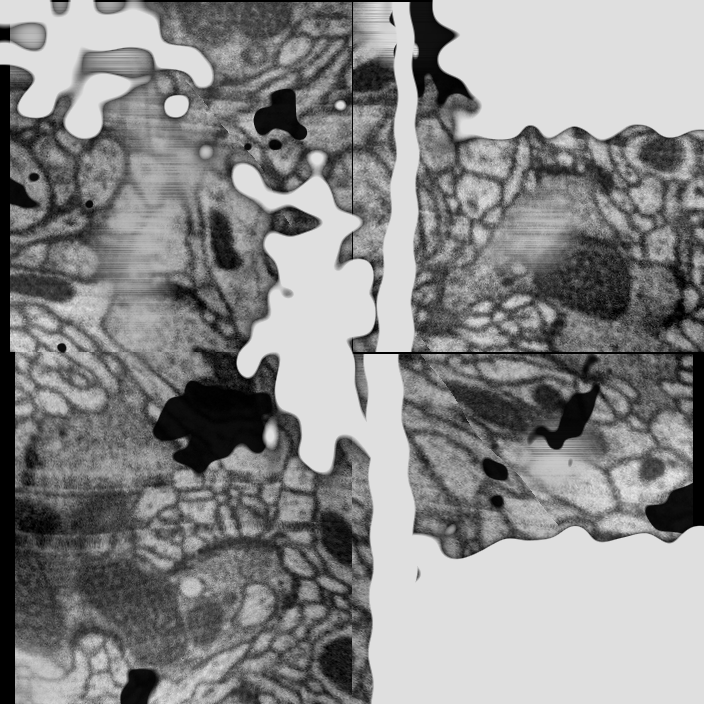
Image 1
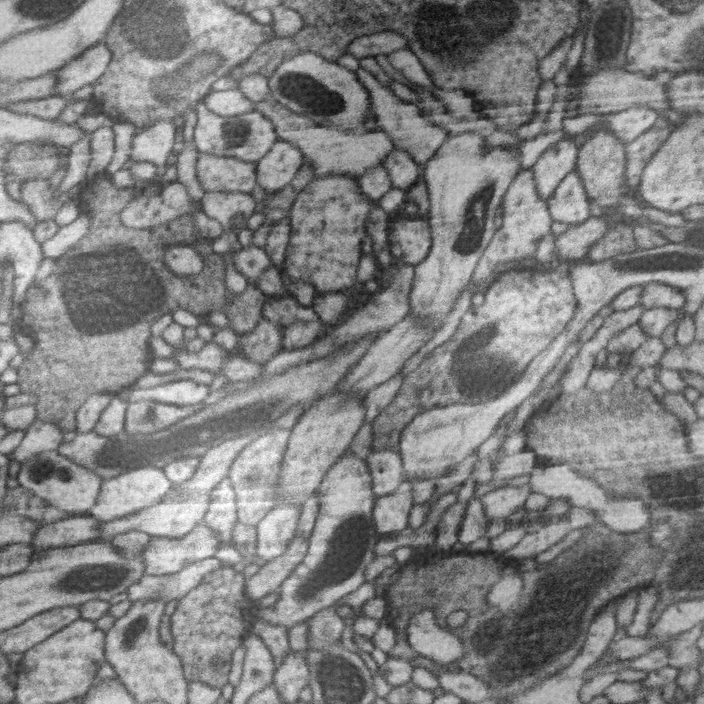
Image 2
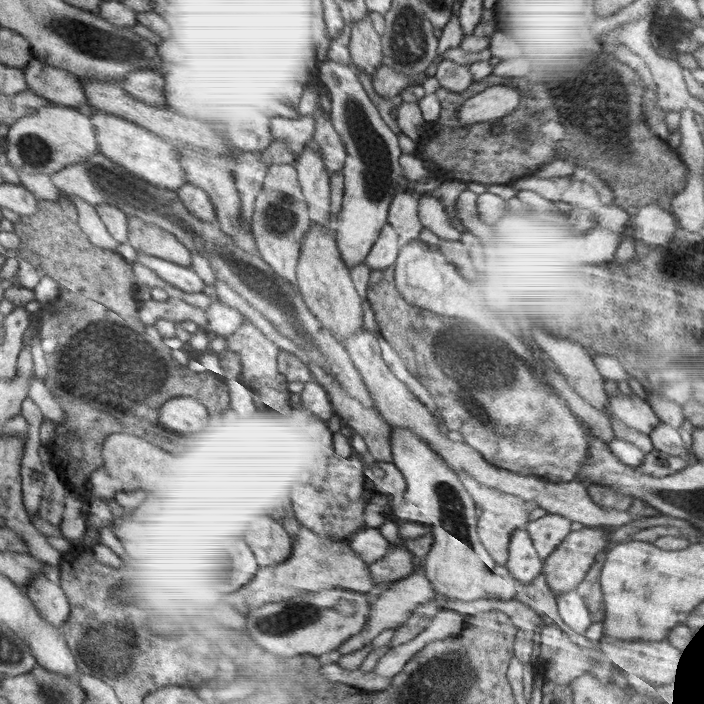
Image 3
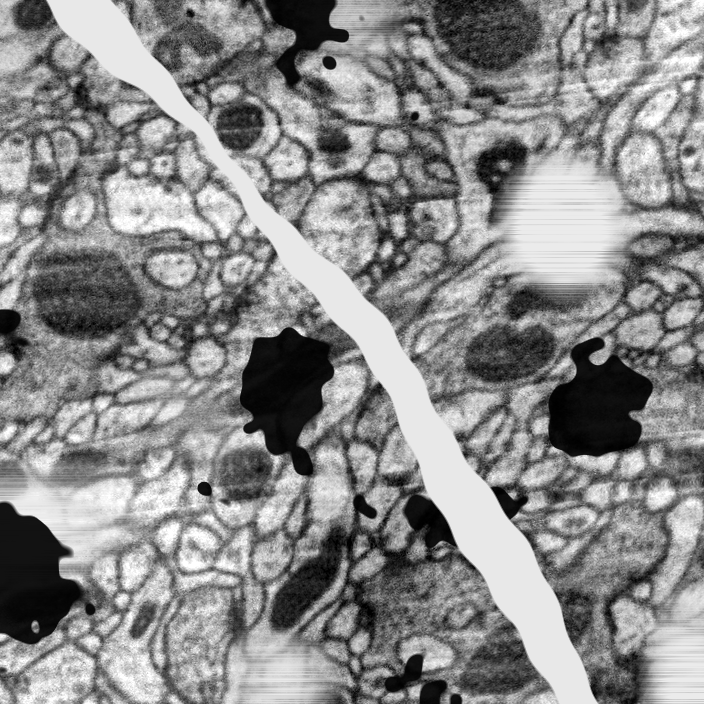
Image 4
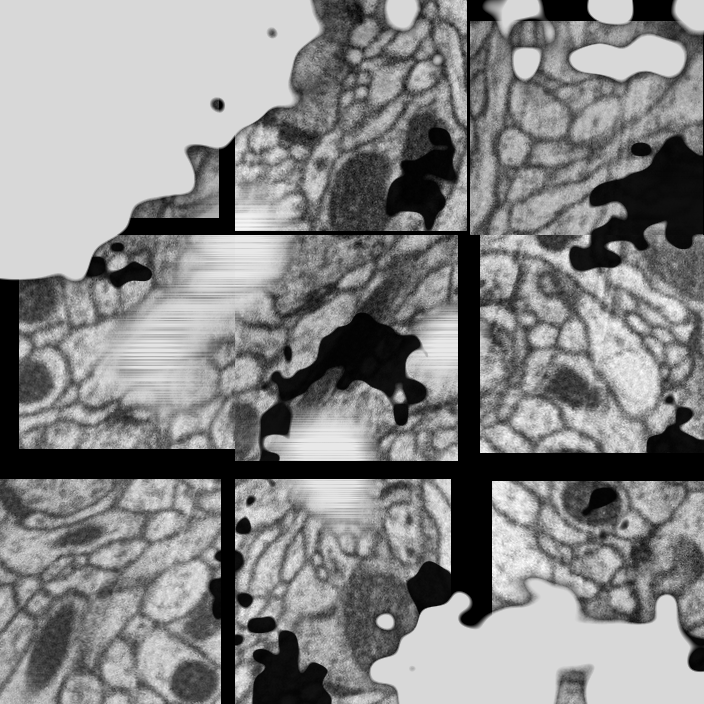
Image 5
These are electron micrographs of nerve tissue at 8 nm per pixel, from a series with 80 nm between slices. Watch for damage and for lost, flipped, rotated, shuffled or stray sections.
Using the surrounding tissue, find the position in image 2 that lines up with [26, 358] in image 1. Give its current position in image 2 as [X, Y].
[662, 335]

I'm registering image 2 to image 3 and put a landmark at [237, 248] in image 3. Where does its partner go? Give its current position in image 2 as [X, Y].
[224, 440]

